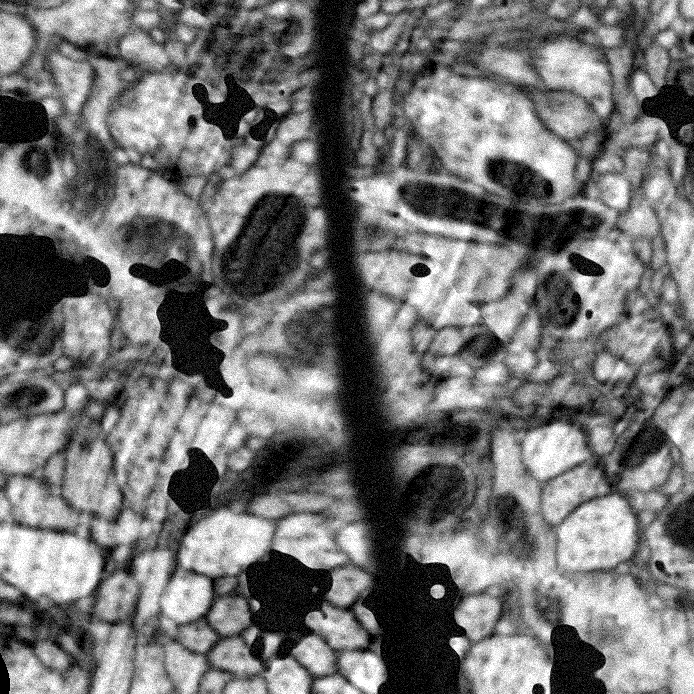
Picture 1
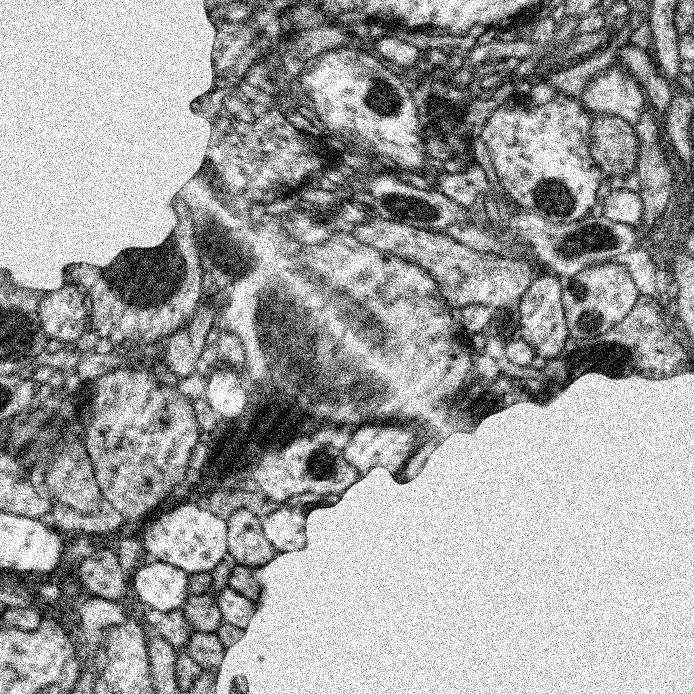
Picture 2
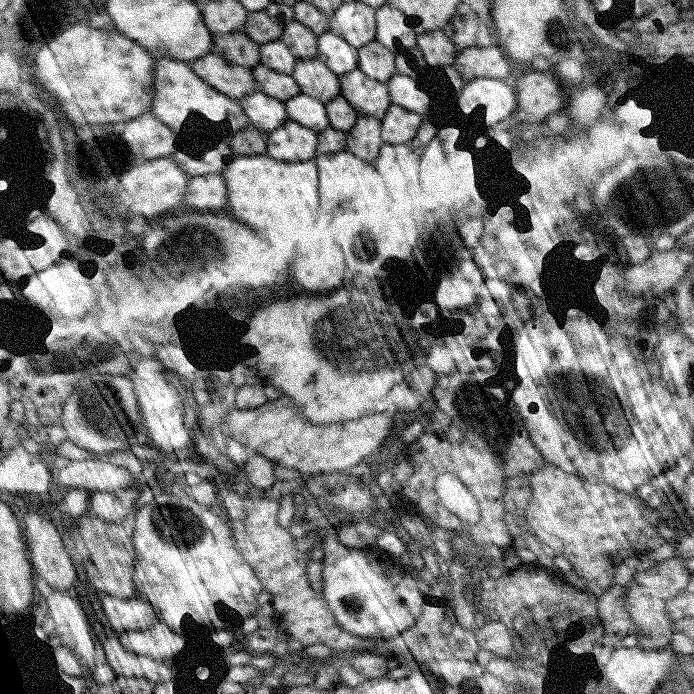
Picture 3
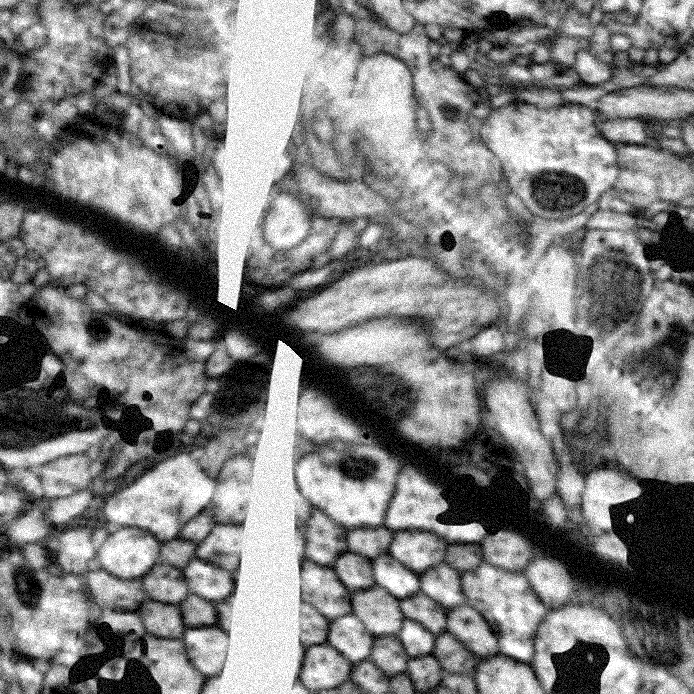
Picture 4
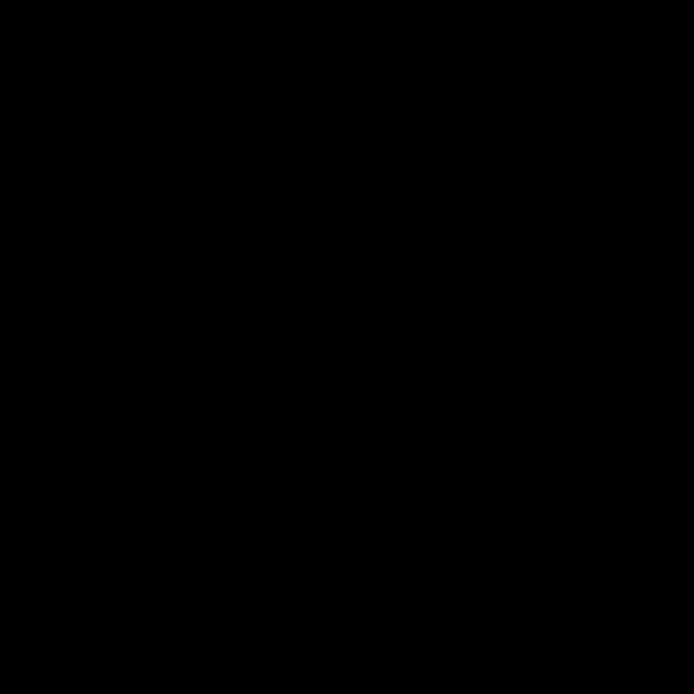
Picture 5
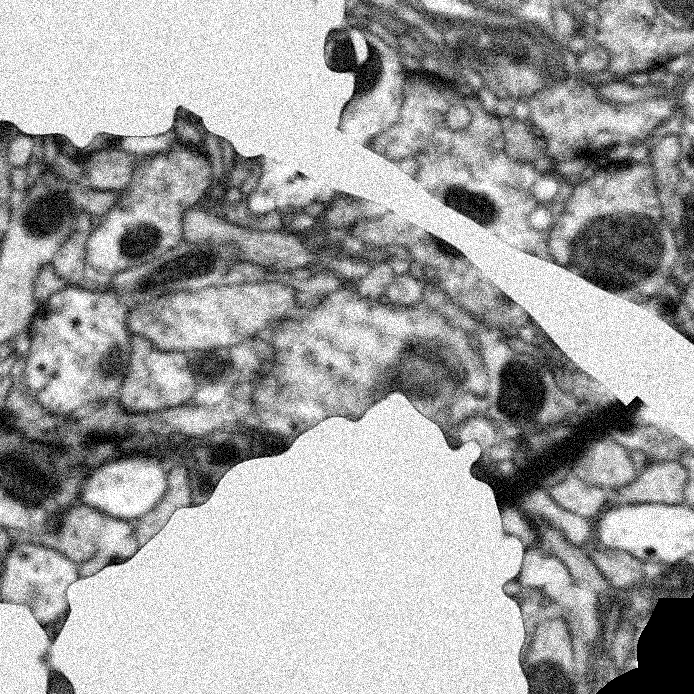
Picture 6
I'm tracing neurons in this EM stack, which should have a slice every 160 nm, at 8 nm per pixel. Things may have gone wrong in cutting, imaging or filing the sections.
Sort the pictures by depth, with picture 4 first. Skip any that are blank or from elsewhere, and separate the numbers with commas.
4, 3, 2, 1, 6

